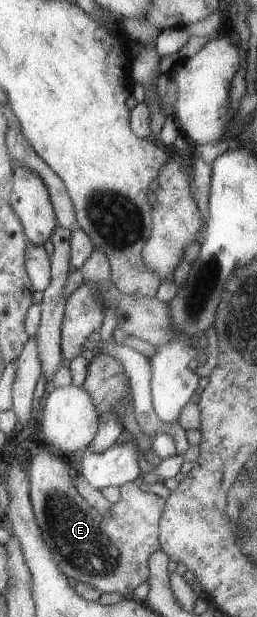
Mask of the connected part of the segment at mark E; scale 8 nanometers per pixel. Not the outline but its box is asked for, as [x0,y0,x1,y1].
[29,447,166,598]

